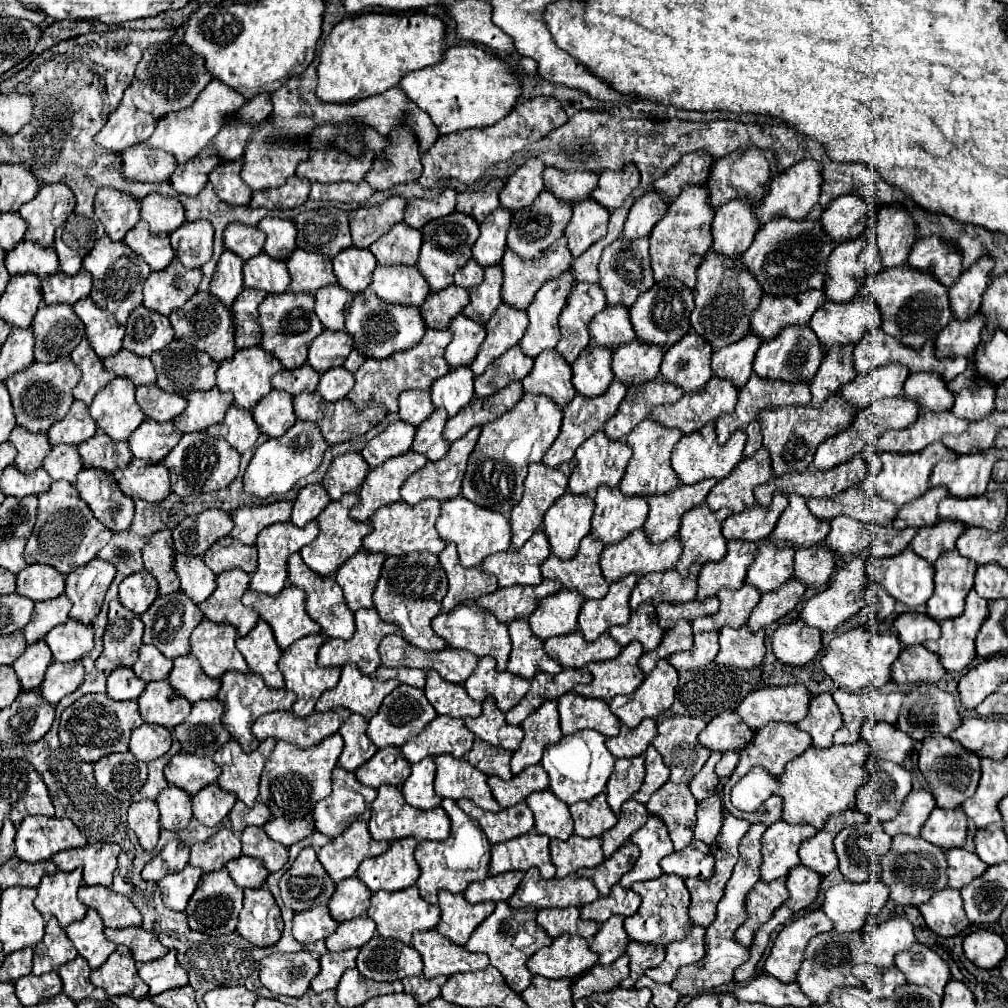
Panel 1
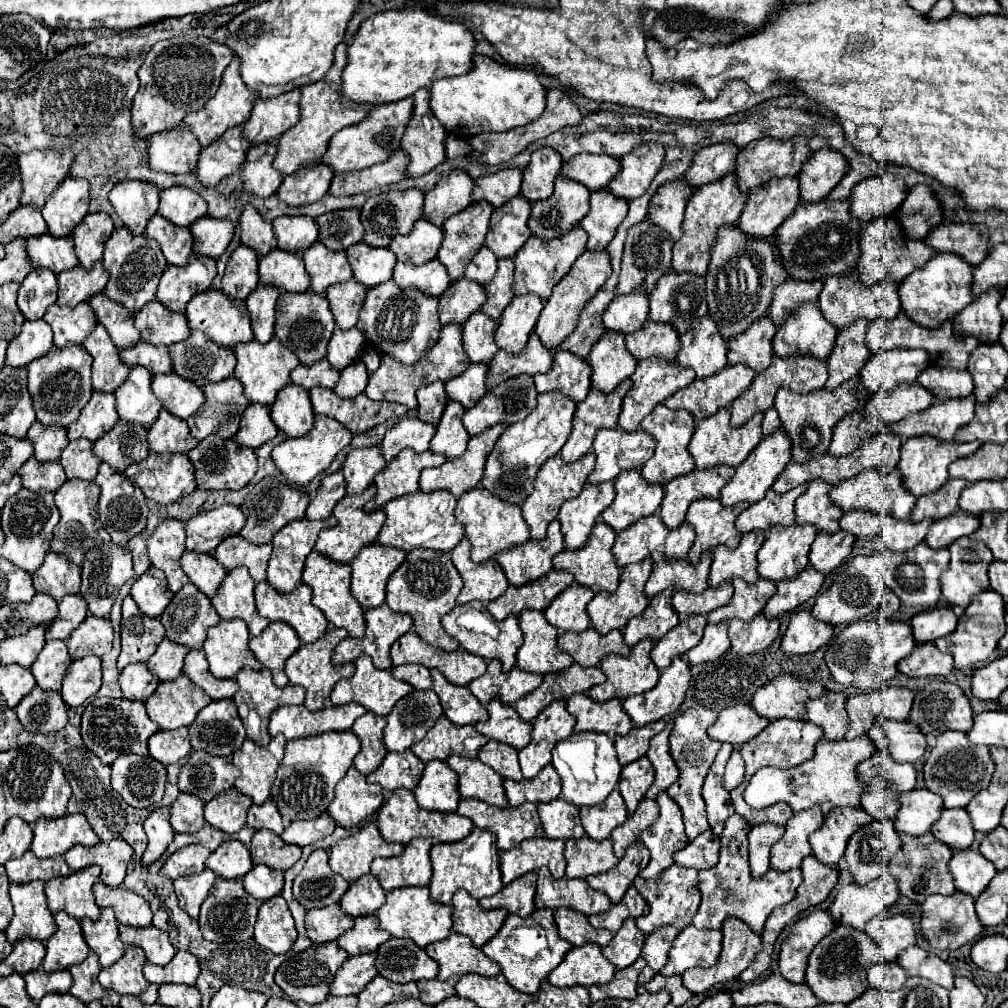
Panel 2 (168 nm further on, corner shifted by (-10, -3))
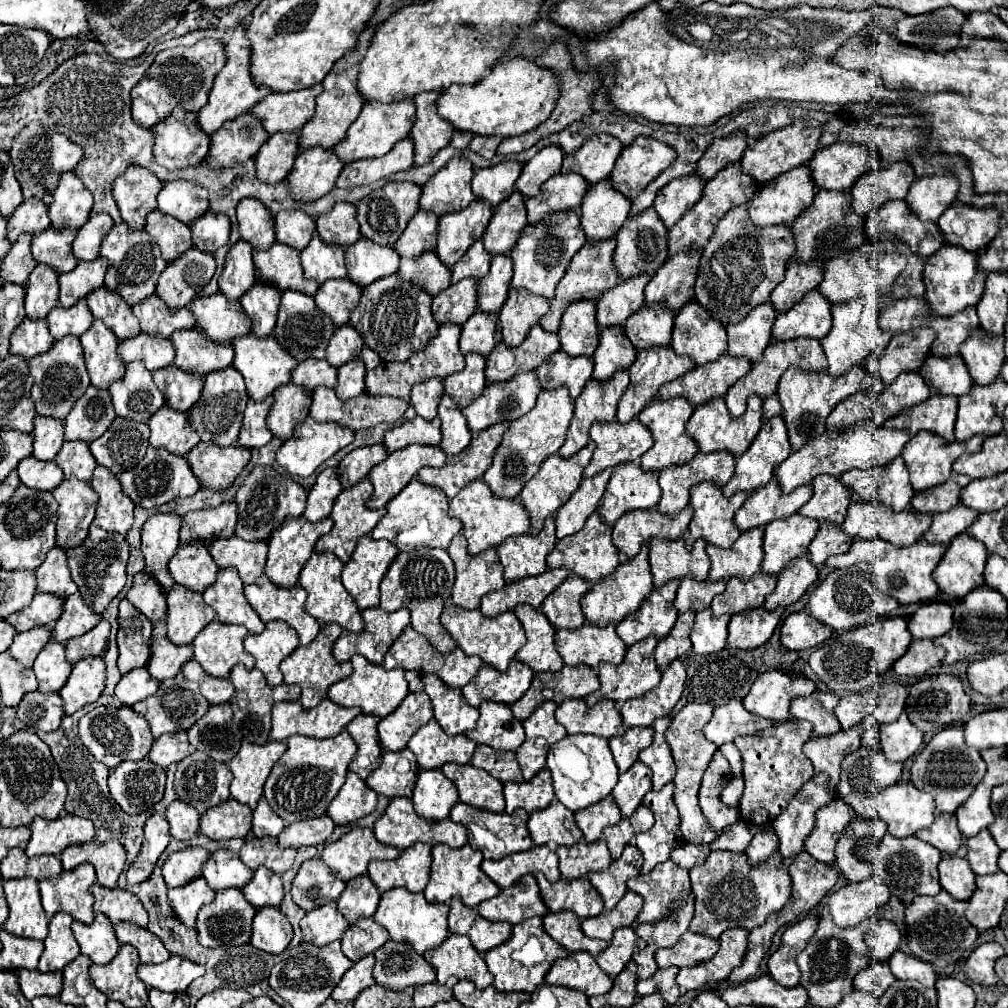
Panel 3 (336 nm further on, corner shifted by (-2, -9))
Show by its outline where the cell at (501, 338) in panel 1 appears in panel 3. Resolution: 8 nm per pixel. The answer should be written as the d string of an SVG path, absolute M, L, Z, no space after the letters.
M509 291L509 297L499 311L501 335L507 347L517 347L527 337L531 325L535 325L547 313L549 301L531 295L531 291Z

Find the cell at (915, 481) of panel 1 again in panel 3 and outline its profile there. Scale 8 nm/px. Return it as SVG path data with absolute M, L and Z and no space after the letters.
M919 431L917 435L913 435L907 441L907 445L903 447L903 453L901 453L901 457L903 457L903 461L905 461L907 469L909 469L913 489L917 493L921 493L921 491L927 491L927 489L933 489L933 487L945 483L949 479L949 475L951 475L953 461L959 455L963 455L963 453L975 453L975 451L979 451L981 443L983 443L983 437L981 435L971 437L967 443L955 443L955 441L953 443L947 443L945 439L939 439L931 431Z

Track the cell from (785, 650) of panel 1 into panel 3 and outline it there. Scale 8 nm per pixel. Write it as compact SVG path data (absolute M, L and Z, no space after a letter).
M807 611L791 613L781 625L781 645L789 651L803 651L817 647L833 633L831 627L819 623Z

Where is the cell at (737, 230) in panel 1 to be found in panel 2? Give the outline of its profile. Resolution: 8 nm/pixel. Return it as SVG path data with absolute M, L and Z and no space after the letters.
M783 177L749 191L749 201L739 217L739 227L747 235L769 237L801 203L799 179Z

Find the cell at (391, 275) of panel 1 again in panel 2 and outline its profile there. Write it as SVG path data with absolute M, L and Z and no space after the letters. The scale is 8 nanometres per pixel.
M431 259L419 267L399 261L393 269L393 281L399 287L417 287L433 297L441 297L447 291L447 285L451 285L447 269L443 269L437 259Z

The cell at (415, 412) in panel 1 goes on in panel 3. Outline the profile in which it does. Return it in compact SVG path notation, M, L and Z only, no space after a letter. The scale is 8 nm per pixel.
M429 379L423 383L417 383L411 391L411 405L415 407L417 415L425 421L431 421L437 417L437 405L443 397L443 381L441 379Z

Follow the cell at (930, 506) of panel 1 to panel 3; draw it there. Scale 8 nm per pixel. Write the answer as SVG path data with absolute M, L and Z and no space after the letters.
M951 475L947 483L941 483L935 487L935 491L923 491L923 495L915 495L911 499L911 509L919 513L943 513L949 511L959 503L959 493L961 489L969 483L967 475Z

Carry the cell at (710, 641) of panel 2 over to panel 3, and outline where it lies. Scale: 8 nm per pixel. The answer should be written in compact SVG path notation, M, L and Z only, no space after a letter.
M699 611L695 617L695 625L691 629L691 643L695 655L711 655L719 653L727 641L727 623L729 615L725 617L711 617L711 611Z

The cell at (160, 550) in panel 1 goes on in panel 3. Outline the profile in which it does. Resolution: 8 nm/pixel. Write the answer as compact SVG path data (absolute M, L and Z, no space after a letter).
M155 513L147 519L141 533L141 553L145 557L145 571L155 577L165 591L169 591L175 583L167 571L167 563L179 547L179 527L179 515Z

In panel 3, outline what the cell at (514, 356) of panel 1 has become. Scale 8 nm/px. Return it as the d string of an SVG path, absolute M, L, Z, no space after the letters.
M533 325L529 335L519 347L505 347L503 343L487 357L485 379L487 385L503 383L519 371L535 371L539 365L559 351L559 337L555 333L543 331L539 325Z

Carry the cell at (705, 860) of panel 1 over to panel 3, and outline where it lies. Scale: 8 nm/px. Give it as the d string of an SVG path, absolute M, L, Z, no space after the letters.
M685 843L685 845L677 847L675 851L671 851L671 861L675 861L683 869L693 869L693 867L705 863L709 851L711 849L709 849L707 843L701 843L701 845Z

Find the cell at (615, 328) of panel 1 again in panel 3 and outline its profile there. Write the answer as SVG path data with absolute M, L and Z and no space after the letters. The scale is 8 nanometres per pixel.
M647 275L639 279L629 279L627 283L619 283L597 299L597 323L599 327L615 327L623 325L633 313L643 307L643 289L649 283Z

